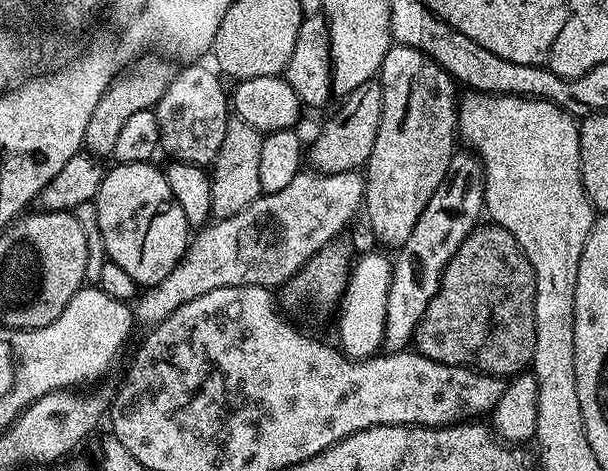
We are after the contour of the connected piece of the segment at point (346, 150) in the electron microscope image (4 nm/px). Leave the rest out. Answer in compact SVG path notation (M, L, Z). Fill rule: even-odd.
M371 81L360 85L354 94L345 100L346 103L338 111L338 116L326 127L326 132L318 139L314 148L309 148L308 163L314 166L315 172L324 175L335 175L345 171L358 171L365 168L368 157L372 153L372 145L376 145L376 133L380 129L380 113L382 112L381 82Z

